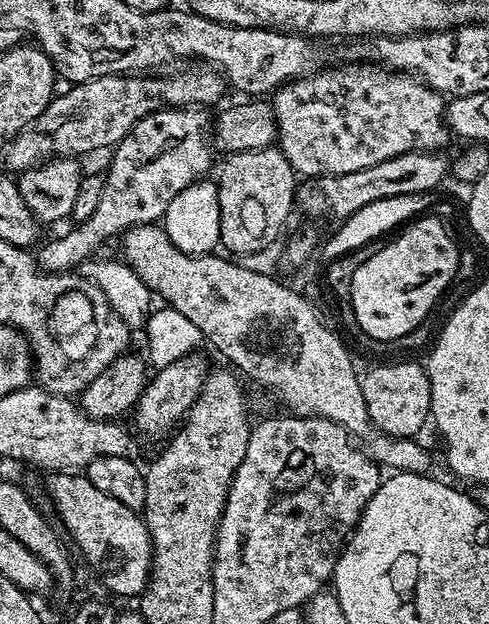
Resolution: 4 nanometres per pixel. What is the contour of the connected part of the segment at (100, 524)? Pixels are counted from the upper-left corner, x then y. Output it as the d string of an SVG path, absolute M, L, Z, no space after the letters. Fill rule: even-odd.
M55 471L47 481L47 493L55 504L55 513L59 516L58 524L67 528L73 544L79 548L81 556L87 560L87 565L99 576L99 581L111 593L119 597L138 598L147 588L147 581L151 577L151 536L147 530L147 523L136 510L125 507L125 503L117 503L113 495L105 495L98 487L89 483L86 475L76 475L71 471Z

